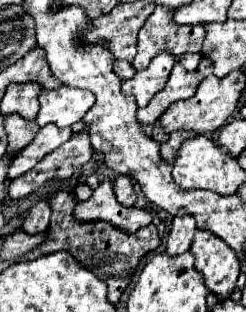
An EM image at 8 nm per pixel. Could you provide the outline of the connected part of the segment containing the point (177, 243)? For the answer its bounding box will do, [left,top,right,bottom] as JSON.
[167,213,193,255]

